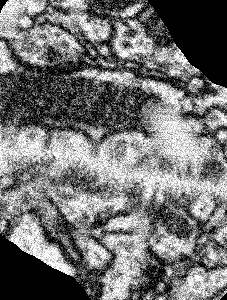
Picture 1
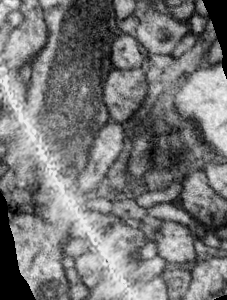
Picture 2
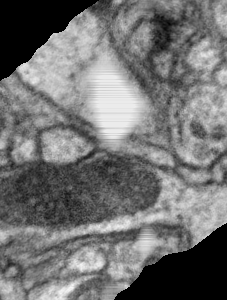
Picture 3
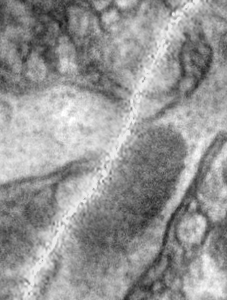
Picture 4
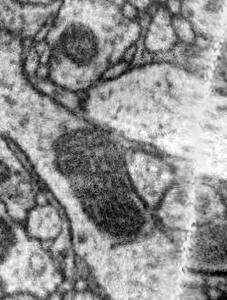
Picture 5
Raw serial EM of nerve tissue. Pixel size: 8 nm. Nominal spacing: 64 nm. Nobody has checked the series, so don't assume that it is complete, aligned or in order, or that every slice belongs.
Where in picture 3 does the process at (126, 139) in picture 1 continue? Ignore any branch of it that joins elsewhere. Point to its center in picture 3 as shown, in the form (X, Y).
(157, 156)

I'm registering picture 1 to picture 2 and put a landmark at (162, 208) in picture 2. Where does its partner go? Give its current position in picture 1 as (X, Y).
(152, 220)

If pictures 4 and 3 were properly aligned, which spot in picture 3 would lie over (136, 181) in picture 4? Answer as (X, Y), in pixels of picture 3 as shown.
(91, 189)

